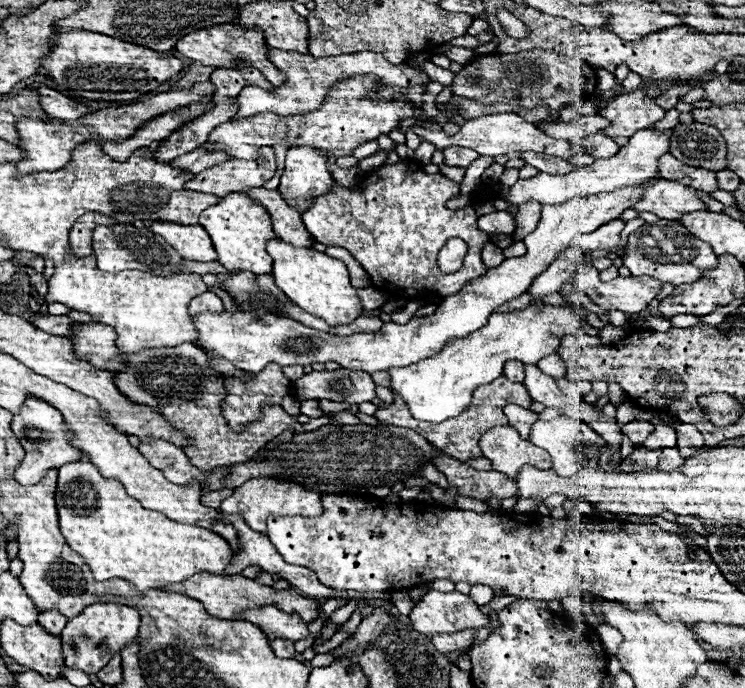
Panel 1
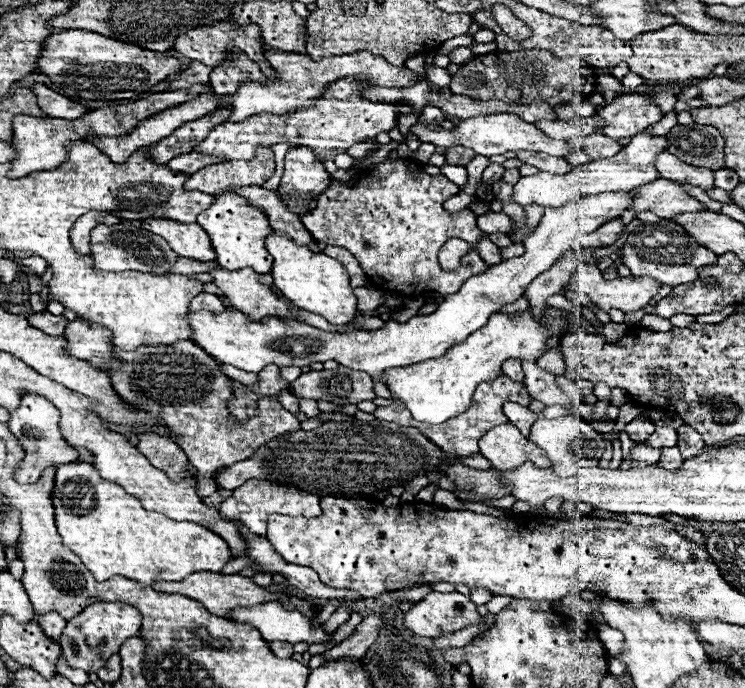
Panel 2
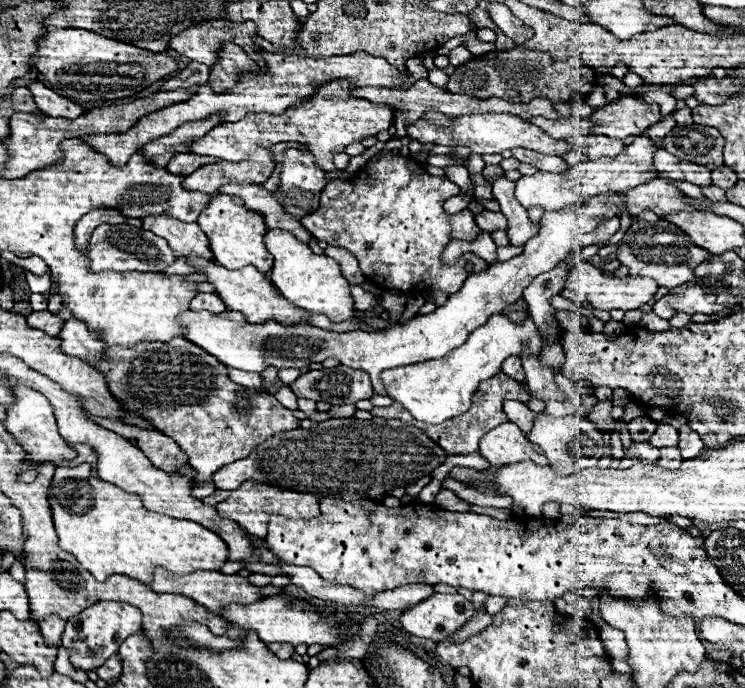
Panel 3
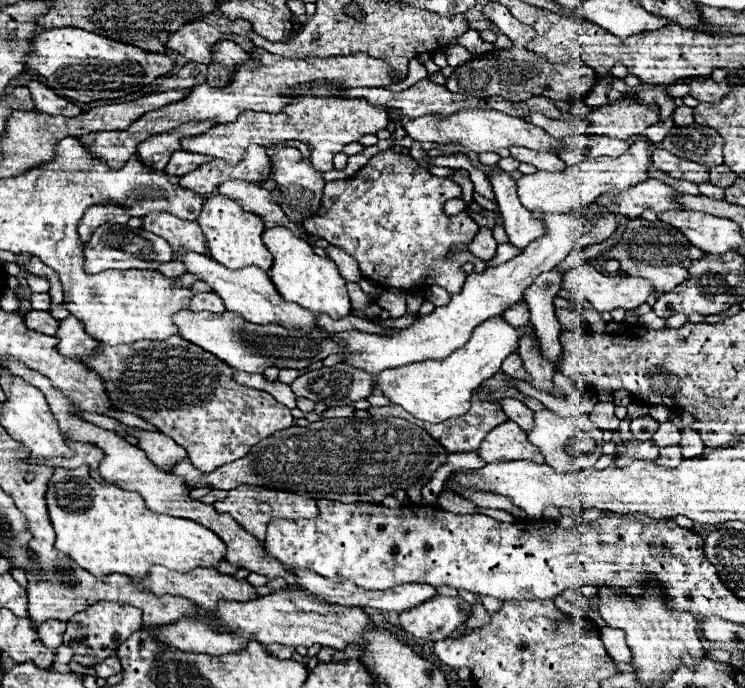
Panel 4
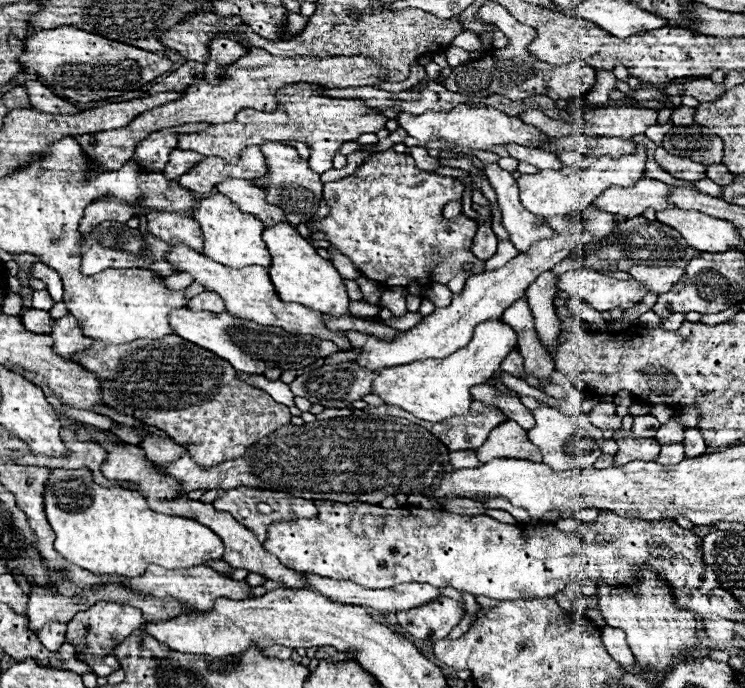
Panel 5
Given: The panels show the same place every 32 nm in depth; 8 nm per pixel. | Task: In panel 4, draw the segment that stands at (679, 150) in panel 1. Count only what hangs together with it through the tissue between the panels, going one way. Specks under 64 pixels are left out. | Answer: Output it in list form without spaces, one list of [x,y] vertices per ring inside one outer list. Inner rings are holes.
[[[700,124],[674,126],[660,146],[680,158],[708,164],[708,168],[722,164],[724,140],[710,128],[700,128]]]

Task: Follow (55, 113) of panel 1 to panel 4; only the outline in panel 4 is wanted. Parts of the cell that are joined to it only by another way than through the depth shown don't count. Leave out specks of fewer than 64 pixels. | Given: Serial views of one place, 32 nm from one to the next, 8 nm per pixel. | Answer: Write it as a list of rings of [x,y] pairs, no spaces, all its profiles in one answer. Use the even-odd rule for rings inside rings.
[[[28,82],[28,90],[32,96],[32,102],[38,112],[50,114],[50,116],[78,116],[82,110],[74,106],[72,102],[56,96],[50,88],[46,88],[42,82]]]

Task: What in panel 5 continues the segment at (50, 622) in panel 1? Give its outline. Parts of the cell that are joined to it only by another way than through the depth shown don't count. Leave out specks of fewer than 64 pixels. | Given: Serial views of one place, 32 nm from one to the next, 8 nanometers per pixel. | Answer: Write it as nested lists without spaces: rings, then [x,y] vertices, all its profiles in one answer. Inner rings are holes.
[[[48,624],[48,628],[42,628],[42,632],[36,632],[40,642],[50,650],[56,652],[64,644],[66,626],[64,624]]]

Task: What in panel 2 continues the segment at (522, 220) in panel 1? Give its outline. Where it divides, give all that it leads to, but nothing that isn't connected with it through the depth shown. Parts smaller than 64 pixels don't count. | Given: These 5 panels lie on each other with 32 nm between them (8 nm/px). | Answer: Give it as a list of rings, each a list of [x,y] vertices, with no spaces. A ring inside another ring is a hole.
[[[533,204],[530,206],[524,206],[523,208],[526,214],[526,226],[528,226],[529,230],[534,230],[532,228],[536,228],[539,224],[544,212],[544,207]]]

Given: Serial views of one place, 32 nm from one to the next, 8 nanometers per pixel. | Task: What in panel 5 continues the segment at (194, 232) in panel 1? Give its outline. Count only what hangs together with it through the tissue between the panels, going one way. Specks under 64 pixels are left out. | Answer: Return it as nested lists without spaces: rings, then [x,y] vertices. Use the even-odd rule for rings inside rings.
[[[150,212],[148,230],[168,244],[186,244],[200,252],[200,226],[194,218],[176,212]]]

